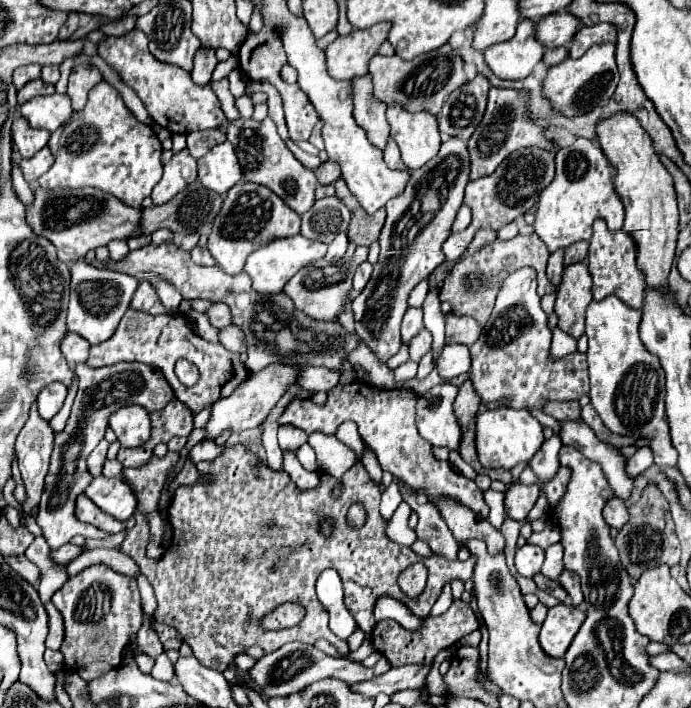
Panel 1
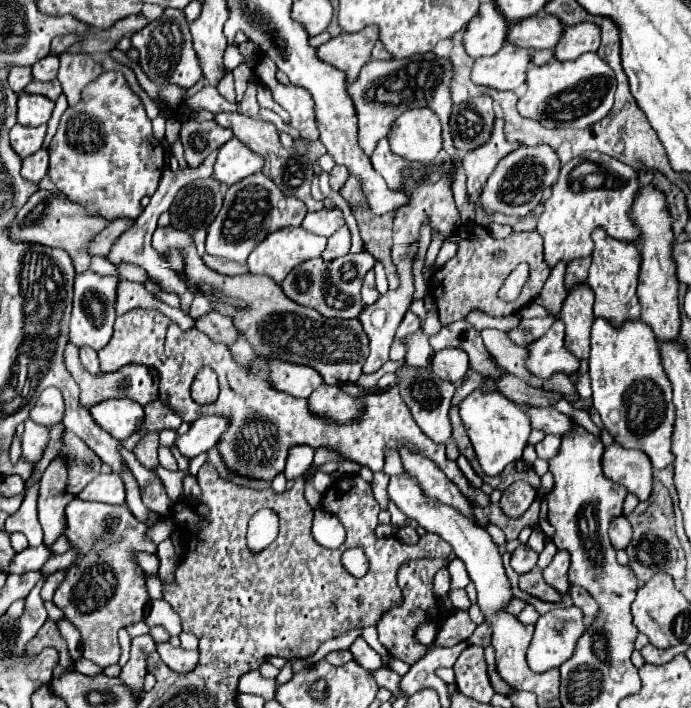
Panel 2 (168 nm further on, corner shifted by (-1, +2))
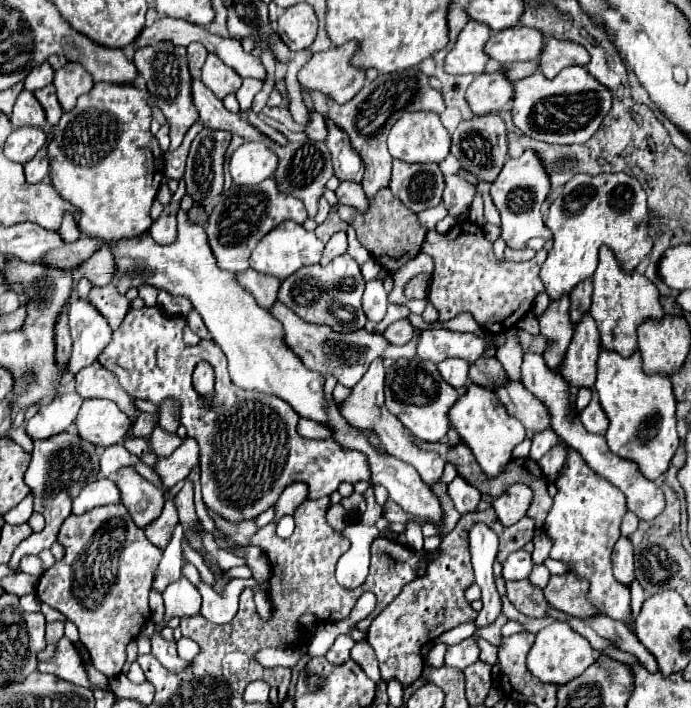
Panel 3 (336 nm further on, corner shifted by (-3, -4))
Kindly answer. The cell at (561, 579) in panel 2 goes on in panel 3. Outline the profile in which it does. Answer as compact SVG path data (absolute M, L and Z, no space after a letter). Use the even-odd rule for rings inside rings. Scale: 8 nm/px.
M566 572L562 576L552 576L548 586L544 588L544 598L548 600L550 606L580 620L588 620L594 618L596 614L602 614L602 610L594 608L592 602L588 602L586 594L588 594L588 584L576 578L576 574L572 572Z

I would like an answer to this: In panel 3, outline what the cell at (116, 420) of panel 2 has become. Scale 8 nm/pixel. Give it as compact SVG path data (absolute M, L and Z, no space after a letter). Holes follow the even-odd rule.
M84 400L74 422L78 436L100 448L122 442L130 426L130 418L110 400Z

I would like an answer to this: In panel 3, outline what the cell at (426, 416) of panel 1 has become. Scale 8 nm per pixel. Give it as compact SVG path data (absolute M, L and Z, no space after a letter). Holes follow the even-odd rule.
M402 358L396 360L390 368L386 368L386 382L384 382L384 394L386 394L386 408L390 414L394 414L412 436L416 436L422 442L438 442L448 432L448 408L458 400L458 392L440 376L434 362L424 362L422 358Z

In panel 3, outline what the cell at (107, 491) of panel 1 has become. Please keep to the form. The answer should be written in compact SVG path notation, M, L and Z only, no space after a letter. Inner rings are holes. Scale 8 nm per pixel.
M98 478L86 484L72 502L72 514L84 514L92 508L104 504L116 504L120 500L120 490L110 478Z

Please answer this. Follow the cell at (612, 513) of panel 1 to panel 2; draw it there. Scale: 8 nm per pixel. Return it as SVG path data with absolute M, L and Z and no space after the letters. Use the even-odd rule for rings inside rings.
M624 514L616 516L610 522L610 540L612 540L614 548L626 548L628 542L632 540L632 524L628 522L628 518Z

